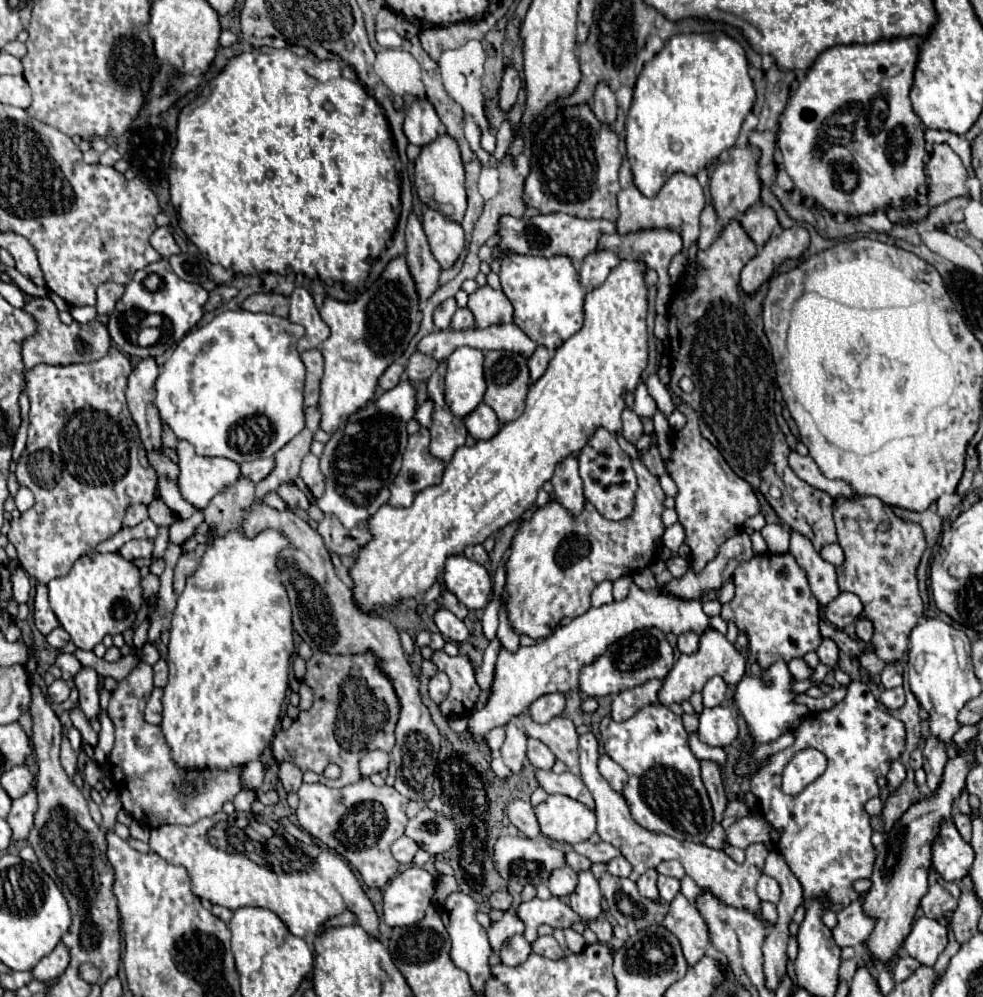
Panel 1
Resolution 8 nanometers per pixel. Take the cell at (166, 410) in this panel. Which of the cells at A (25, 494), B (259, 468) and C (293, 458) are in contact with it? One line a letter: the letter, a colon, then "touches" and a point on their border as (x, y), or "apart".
A: apart
B: touches (256, 458)
C: touches (295, 435)

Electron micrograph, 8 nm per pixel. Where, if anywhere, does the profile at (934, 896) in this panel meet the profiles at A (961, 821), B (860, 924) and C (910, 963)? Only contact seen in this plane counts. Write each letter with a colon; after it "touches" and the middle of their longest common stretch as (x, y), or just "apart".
A: apart
B: apart
C: apart

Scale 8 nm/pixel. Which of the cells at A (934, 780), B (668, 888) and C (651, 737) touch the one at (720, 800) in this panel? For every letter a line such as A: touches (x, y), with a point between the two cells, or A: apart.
A: apart
B: apart
C: touches (706, 791)

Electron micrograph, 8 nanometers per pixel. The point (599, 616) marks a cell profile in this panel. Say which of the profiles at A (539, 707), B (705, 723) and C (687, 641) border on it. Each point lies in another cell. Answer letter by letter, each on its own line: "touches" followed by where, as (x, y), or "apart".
A: touches (543, 695)
B: apart
C: touches (688, 632)

